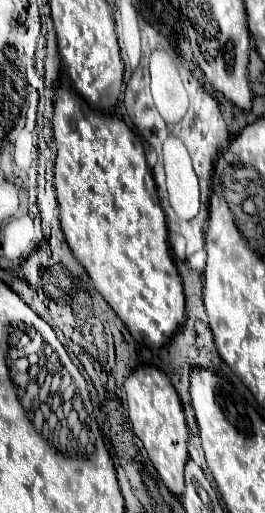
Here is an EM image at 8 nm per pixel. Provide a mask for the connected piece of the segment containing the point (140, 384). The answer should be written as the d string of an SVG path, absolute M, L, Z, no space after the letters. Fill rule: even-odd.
M141 365L127 377L125 391L129 401L129 421L133 433L141 439L143 447L147 449L147 455L153 461L161 481L169 487L173 495L179 497L183 493L183 469L189 459L187 451L189 429L175 387L171 385L169 377L157 367Z

